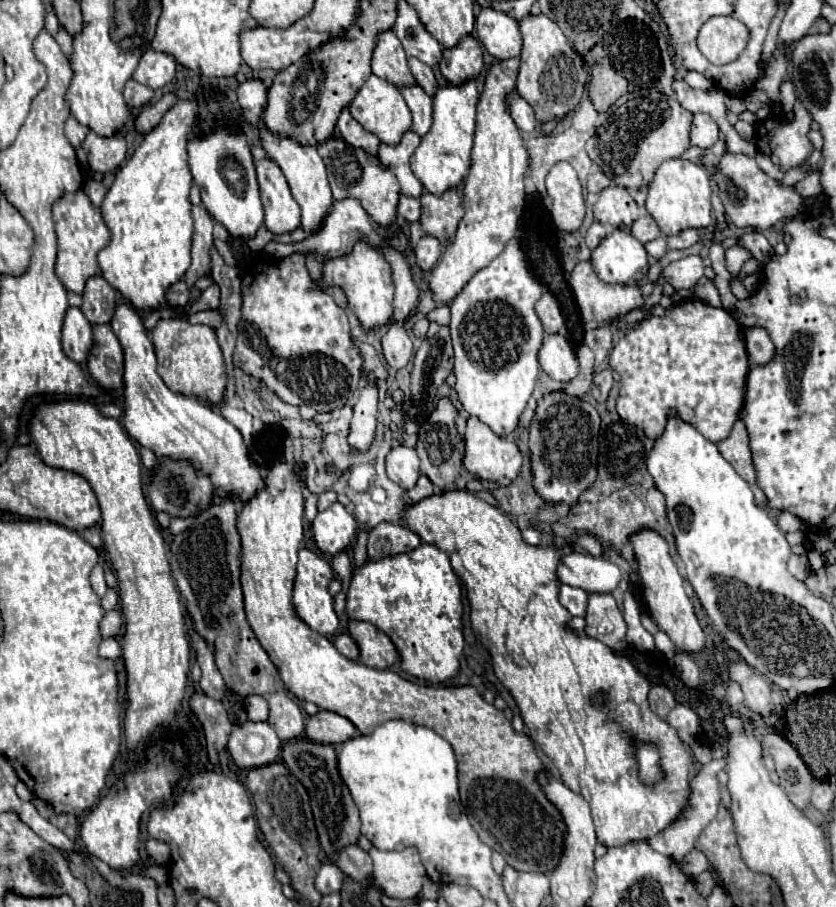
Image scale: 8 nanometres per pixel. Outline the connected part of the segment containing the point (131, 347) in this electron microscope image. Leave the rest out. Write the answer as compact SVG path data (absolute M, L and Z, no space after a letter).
M117 304L111 318L111 328L125 352L123 374L123 426L131 438L141 446L151 448L157 456L171 456L175 460L189 460L199 474L209 474L217 490L227 496L239 496L243 502L251 500L261 488L265 488L265 474L261 474L249 460L247 446L239 430L227 422L221 414L201 404L193 396L173 392L165 386L157 374L157 358L147 330L131 304Z

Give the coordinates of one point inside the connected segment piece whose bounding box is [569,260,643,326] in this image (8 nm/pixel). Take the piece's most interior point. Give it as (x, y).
(599, 302)

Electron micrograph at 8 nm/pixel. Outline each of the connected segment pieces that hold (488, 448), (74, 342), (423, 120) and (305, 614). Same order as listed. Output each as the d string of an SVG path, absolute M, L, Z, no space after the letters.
M469 416L467 420L467 432L465 432L465 456L463 456L463 466L479 480L487 480L487 482L497 482L507 486L521 468L521 452L517 448L517 444L513 444L507 438L501 438L497 434L491 432L491 428L487 428L481 420Z
M69 306L65 312L65 320L63 320L63 350L65 354L83 364L87 360L87 354L91 350L93 344L93 334L91 334L91 324L89 320L83 316L83 312L75 306Z
M419 84L401 86L399 92L405 98L409 110L413 112L413 126L411 126L411 130L417 132L419 136L427 134L429 128L431 128L431 112L433 112L431 98L423 92L423 88Z
M299 550L299 562L297 562L297 578L295 578L295 590L293 590L293 604L297 616L309 624L311 630L323 634L323 636L333 636L335 630L339 628L339 618L335 612L335 602L333 596L329 594L329 582L333 580L333 570L327 560L323 560L321 554L313 550Z

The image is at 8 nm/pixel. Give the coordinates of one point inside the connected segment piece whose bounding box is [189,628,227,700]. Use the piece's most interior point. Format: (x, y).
(211, 683)

